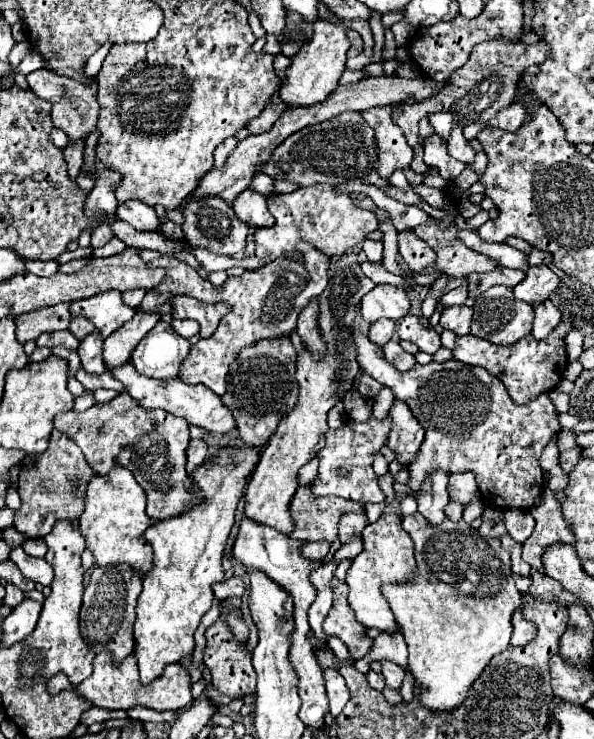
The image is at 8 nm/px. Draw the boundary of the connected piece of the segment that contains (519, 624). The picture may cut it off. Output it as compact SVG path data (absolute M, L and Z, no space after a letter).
M520 609L514 611L514 615L512 615L512 625L514 625L514 633L512 633L510 645L526 645L528 641L534 639L536 627L534 627L532 623L528 623L528 621L522 617Z

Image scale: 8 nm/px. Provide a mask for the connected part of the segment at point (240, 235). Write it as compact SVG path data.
M208 197L208 199L200 199L200 201L190 201L190 205L184 209L184 225L182 231L186 235L186 241L194 247L194 249L206 249L210 253L216 255L236 255L246 247L246 239L248 239L248 225L242 223L230 205L226 205L222 199L218 197Z

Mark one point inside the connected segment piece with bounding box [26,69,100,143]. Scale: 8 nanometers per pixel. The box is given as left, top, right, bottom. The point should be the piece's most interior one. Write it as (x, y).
(75, 110)

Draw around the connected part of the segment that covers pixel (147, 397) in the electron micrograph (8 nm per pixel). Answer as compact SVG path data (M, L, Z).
M126 363L118 369L112 371L112 375L124 383L126 391L146 409L164 409L176 417L182 417L186 419L190 425L198 425L206 431L212 431L212 433L232 433L236 431L236 425L234 425L234 417L230 413L230 409L226 409L226 405L222 405L220 397L214 395L210 389L206 389L204 385L186 385L182 383L180 379L168 379L168 381L160 381L160 379L150 379L146 375L140 375L136 373L134 365L132 363Z

